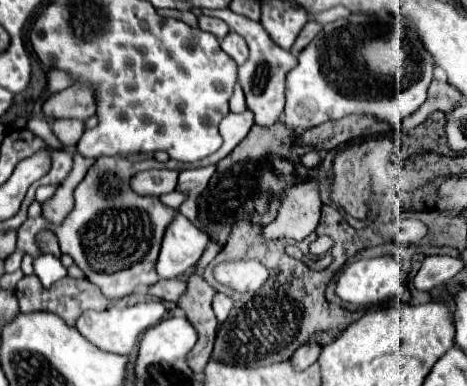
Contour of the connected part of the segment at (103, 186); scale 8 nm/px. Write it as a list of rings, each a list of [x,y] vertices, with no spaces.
[[[101,156],[89,168],[85,178],[77,184],[75,208],[63,220],[63,224],[53,226],[43,216],[27,218],[19,228],[17,248],[39,256],[35,246],[35,234],[39,230],[53,230],[59,238],[61,252],[69,254],[75,264],[85,272],[85,276],[97,284],[107,298],[123,298],[131,294],[137,286],[151,286],[159,280],[155,272],[155,262],[159,256],[163,232],[167,224],[173,220],[177,210],[167,208],[159,202],[157,196],[139,196],[129,190],[129,178],[139,170],[163,168],[161,162],[145,160],[145,162],[129,162],[121,156]]]

